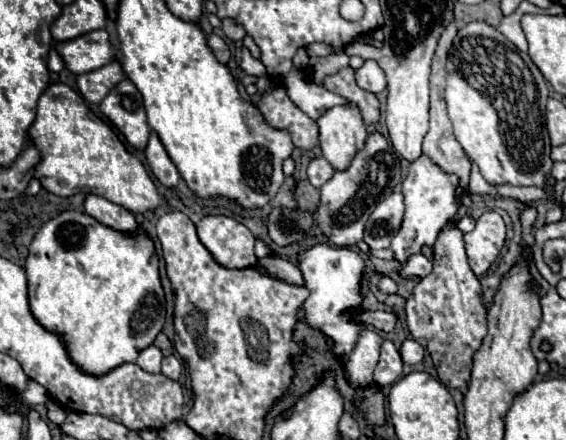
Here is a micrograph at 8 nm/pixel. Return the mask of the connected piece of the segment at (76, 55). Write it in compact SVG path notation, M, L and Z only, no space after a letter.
M105 29L85 33L83 37L71 41L55 43L55 49L61 55L65 67L75 75L95 71L115 59L115 51Z

